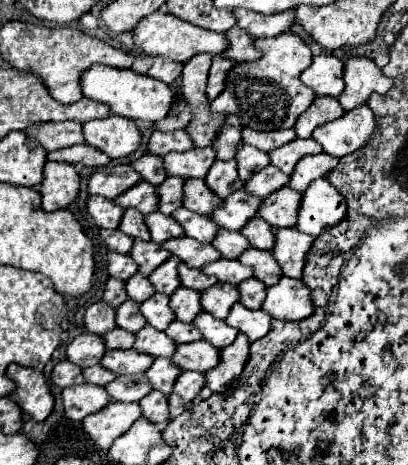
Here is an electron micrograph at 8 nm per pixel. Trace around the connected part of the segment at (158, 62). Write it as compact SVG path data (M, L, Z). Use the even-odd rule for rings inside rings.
M155 58L155 62L153 62L153 66L149 68L147 76L155 78L155 80L161 80L161 82L165 82L165 84L171 84L173 80L177 80L177 78L181 76L181 68L183 68L181 62Z

